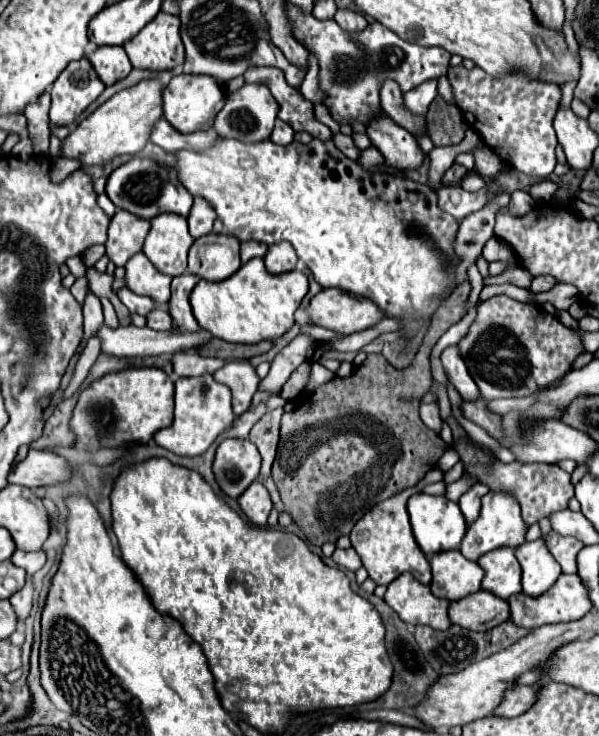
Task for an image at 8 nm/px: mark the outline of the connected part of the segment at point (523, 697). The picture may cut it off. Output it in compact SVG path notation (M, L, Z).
M512 686L502 696L502 702L496 706L494 714L502 718L504 716L514 718L524 714L526 708L536 700L536 692L538 692L538 686Z

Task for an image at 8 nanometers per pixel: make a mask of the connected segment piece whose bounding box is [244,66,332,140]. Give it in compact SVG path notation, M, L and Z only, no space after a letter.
M256 66L256 68L246 70L244 78L246 78L246 82L264 84L264 86L270 88L272 96L280 104L278 118L284 120L284 122L288 122L296 132L306 130L312 136L322 138L322 140L332 138L330 128L316 120L316 116L314 116L314 104L310 100L306 100L298 88L292 88L286 82L284 72L280 68L268 68L268 66L260 68L260 66Z

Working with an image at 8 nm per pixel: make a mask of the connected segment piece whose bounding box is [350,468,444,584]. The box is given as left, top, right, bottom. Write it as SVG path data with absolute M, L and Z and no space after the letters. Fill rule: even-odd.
M439 468L430 470L416 486L410 490L402 490L402 492L390 496L388 500L378 502L368 514L362 516L360 522L356 522L354 530L350 532L352 548L362 558L362 564L368 570L368 576L376 584L390 584L404 572L410 572L422 584L430 584L430 580L432 580L430 564L428 564L428 558L424 556L424 552L416 546L416 540L412 536L410 518L406 512L406 500L412 494L421 492L426 485L442 481L443 476L444 473Z

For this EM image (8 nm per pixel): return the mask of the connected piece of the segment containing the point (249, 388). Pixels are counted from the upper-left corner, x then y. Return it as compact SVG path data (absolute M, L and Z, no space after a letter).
M246 360L226 362L220 370L214 372L214 378L216 378L216 382L226 384L232 390L234 414L236 416L244 414L250 408L252 396L256 394L258 384L260 384L260 378L256 376L250 362L246 362Z

